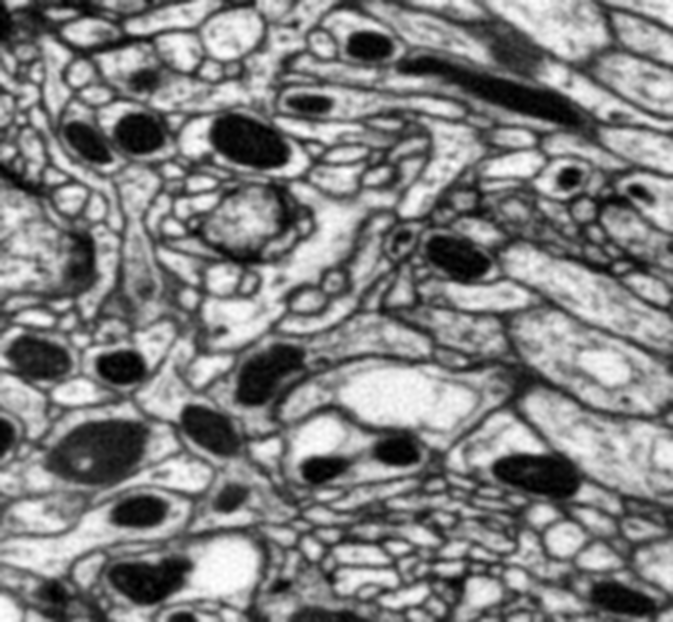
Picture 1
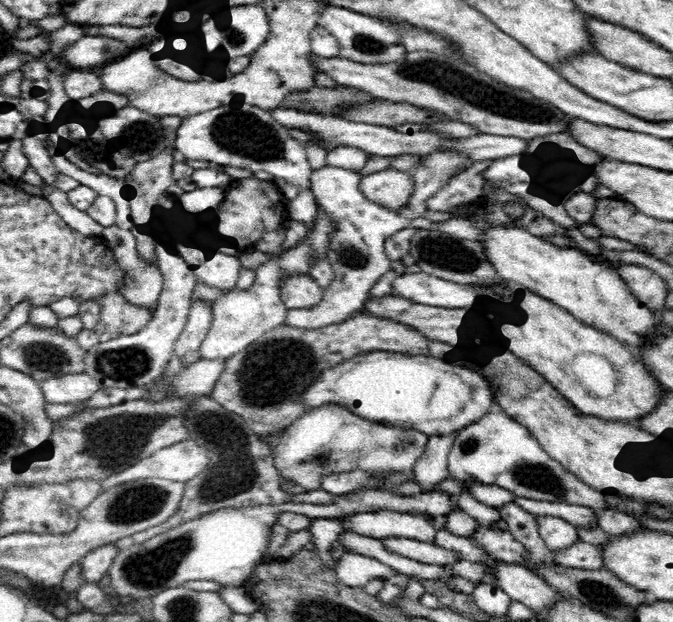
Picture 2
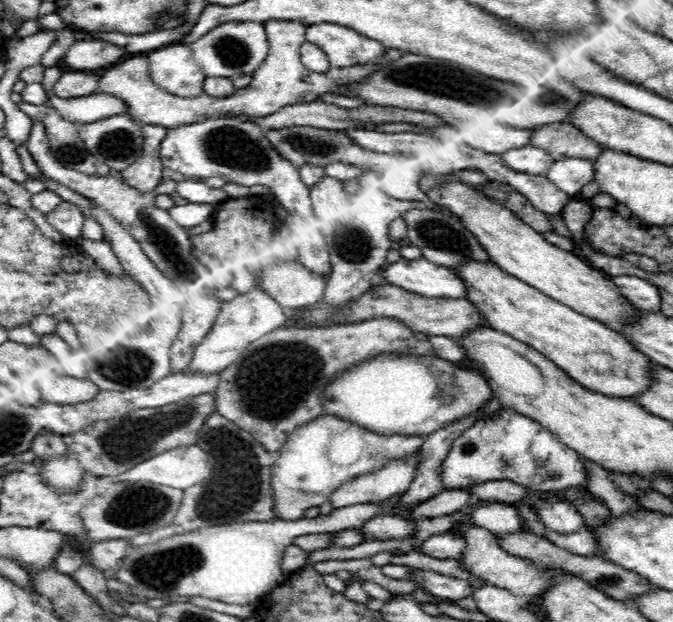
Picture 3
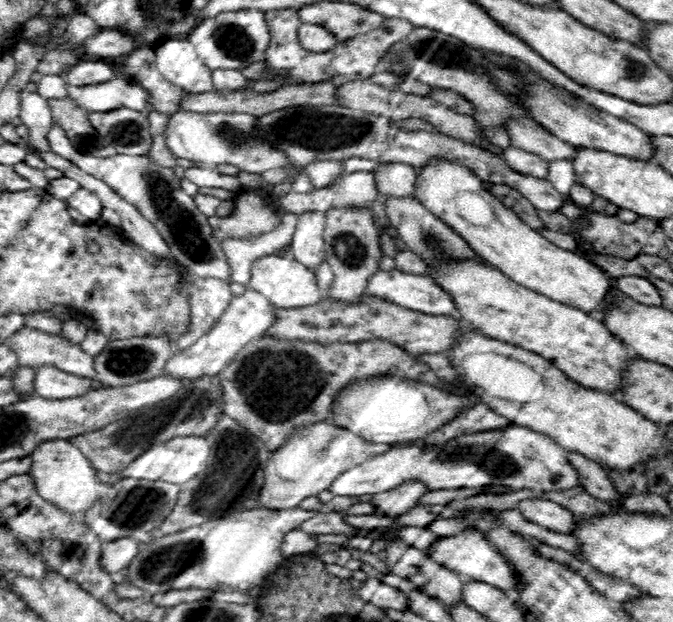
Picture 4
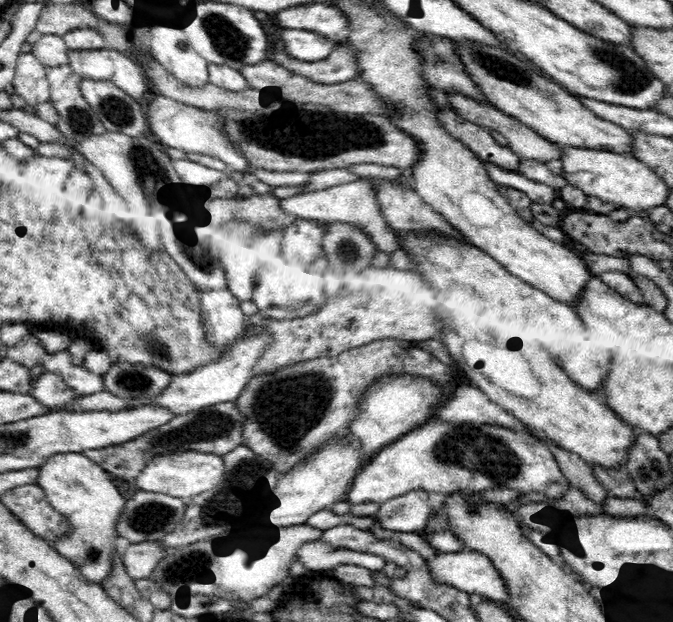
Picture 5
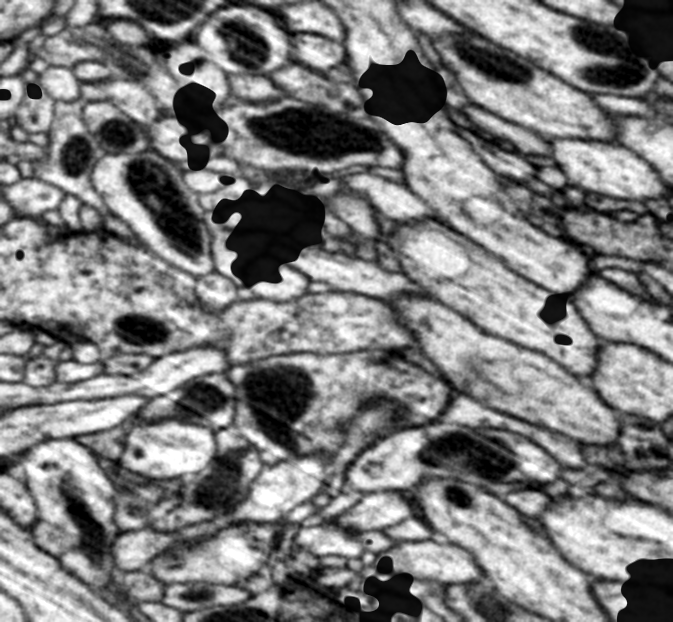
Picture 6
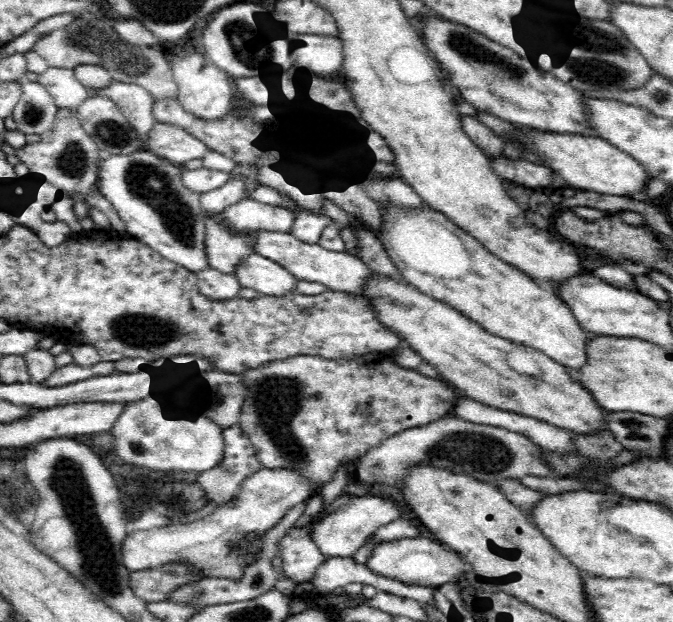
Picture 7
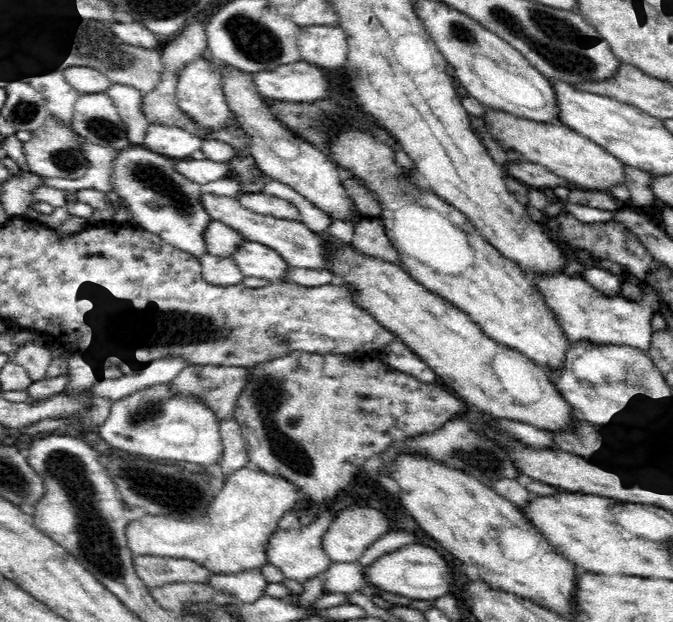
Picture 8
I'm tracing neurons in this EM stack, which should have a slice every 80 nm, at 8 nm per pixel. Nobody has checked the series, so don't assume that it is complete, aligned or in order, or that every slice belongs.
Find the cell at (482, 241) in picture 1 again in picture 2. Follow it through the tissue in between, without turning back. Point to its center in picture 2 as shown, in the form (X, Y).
(356, 255)

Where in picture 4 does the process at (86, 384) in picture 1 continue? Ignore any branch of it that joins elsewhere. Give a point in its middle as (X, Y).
(51, 383)

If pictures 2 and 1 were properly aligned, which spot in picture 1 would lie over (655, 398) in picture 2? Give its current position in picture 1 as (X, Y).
(664, 387)

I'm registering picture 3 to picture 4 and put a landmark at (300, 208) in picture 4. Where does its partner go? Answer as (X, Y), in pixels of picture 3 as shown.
(292, 220)

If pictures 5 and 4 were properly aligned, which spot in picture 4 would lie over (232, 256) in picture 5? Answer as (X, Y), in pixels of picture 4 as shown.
(229, 249)

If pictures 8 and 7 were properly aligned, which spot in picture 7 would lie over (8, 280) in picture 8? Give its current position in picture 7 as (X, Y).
(9, 286)

